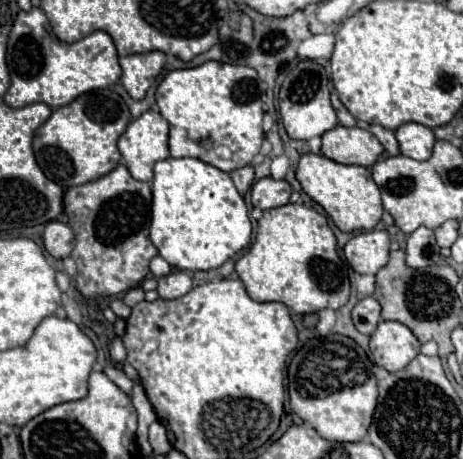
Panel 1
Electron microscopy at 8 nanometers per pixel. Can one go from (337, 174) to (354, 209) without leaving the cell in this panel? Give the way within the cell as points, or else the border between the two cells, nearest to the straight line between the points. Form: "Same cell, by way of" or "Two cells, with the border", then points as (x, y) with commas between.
Same cell, by way of (358, 198)

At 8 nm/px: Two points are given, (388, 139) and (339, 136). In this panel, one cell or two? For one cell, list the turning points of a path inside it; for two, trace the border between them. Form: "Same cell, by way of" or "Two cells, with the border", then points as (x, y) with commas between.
Two cells, with the border (364, 126), (368, 131), (371, 131), (378, 138), (378, 141), (380, 141), (380, 143), (382, 143), (386, 155)

